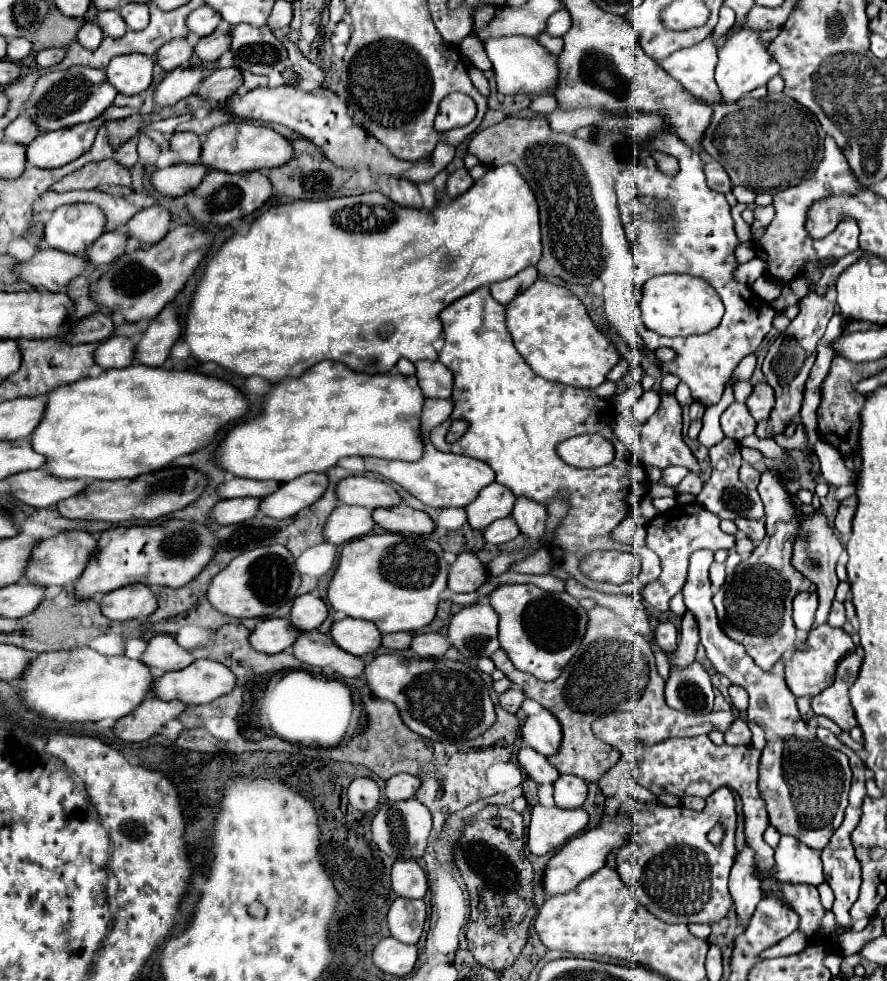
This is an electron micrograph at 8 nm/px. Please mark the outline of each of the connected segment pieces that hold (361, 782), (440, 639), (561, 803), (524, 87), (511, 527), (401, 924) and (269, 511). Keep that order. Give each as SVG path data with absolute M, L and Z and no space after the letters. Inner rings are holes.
M356 778L348 786L348 800L360 812L372 812L380 800L380 788L372 778Z
M416 634L412 638L410 648L420 658L440 658L440 656L446 654L450 644L448 644L448 640L442 634Z
M562 774L554 782L554 800L558 808L580 808L586 800L588 784L578 776Z
M504 36L488 38L484 42L486 54L494 64L498 92L500 94L546 94L558 86L558 56L550 54L534 38L528 36Z
M512 516L504 518L504 520L496 520L488 526L488 530L484 530L484 540L488 544L506 544L510 540L514 540L520 534L516 522Z
M396 898L388 910L390 934L404 944L418 944L426 920L424 900Z
M304 474L292 482L280 484L276 492L264 496L260 500L260 512L276 520L294 516L302 508L314 504L324 494L326 486L326 474Z

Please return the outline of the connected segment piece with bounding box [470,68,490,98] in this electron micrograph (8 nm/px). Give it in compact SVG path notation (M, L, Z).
M470 68L470 80L472 80L472 84L480 90L480 94L482 96L490 96L490 86L488 86L488 80L486 80L486 76L482 74L482 70L476 70L476 68Z

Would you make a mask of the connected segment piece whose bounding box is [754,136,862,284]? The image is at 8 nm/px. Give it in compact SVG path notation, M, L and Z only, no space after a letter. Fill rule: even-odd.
M828 136L824 142L824 158L818 164L818 170L810 174L810 178L804 178L804 182L790 186L786 190L780 190L774 194L774 208L776 208L776 216L770 222L770 226L766 228L766 232L754 242L756 248L756 256L760 260L764 260L768 264L768 274L770 278L778 278L780 282L788 284L792 282L798 274L804 272L808 262L818 262L826 256L844 256L852 250L858 248L858 236L860 236L860 228L858 224L848 224L842 222L836 226L836 230L824 238L812 238L806 232L806 214L808 208L822 198L834 196L834 194L858 194L862 190L862 184L854 178L846 156L842 154L842 150L838 148L838 144Z

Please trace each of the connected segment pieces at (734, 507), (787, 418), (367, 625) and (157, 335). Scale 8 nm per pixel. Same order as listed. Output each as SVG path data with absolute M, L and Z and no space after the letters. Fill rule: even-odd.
M724 438L716 446L710 448L710 464L712 464L712 476L702 488L702 492L696 496L702 506L712 510L716 516L724 520L736 520L736 518L762 518L764 508L760 494L756 490L746 490L746 486L738 478L738 468L742 464L740 458L740 444L732 438Z
M814 288L800 300L800 314L790 322L790 326L778 334L778 338L770 344L770 350L764 358L762 372L766 376L766 382L774 388L776 392L776 404L766 420L762 420L756 428L758 438L774 438L776 434L784 434L788 424L798 416L802 410L802 400L804 400L804 388L806 380L810 376L810 370L816 360L816 344L824 336L826 324L832 318L836 304L828 302L826 298L816 296Z
M344 618L330 626L330 636L348 654L362 656L370 654L380 646L382 634L376 630L376 626L368 620L356 620L356 618Z
M166 306L146 328L136 342L134 360L144 366L162 366L170 354L170 348L180 338L178 314L172 306Z

